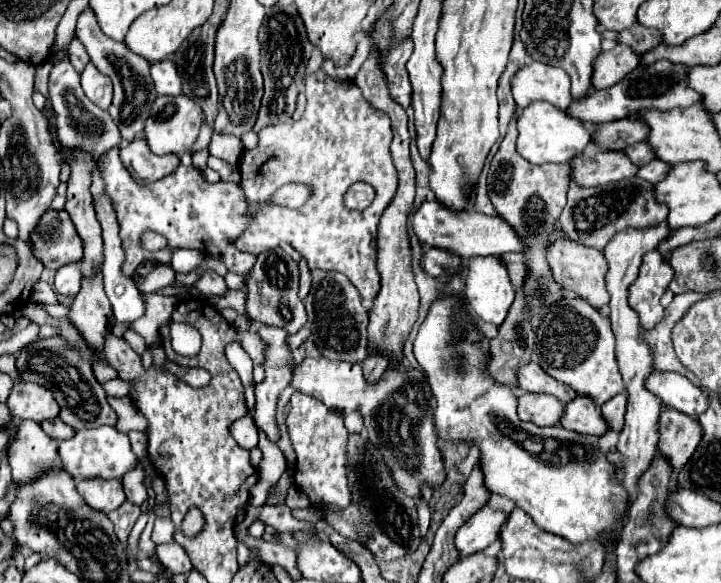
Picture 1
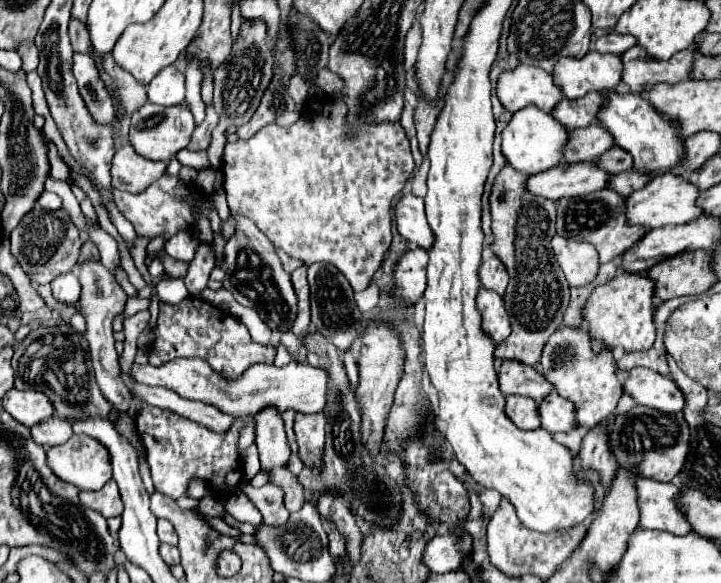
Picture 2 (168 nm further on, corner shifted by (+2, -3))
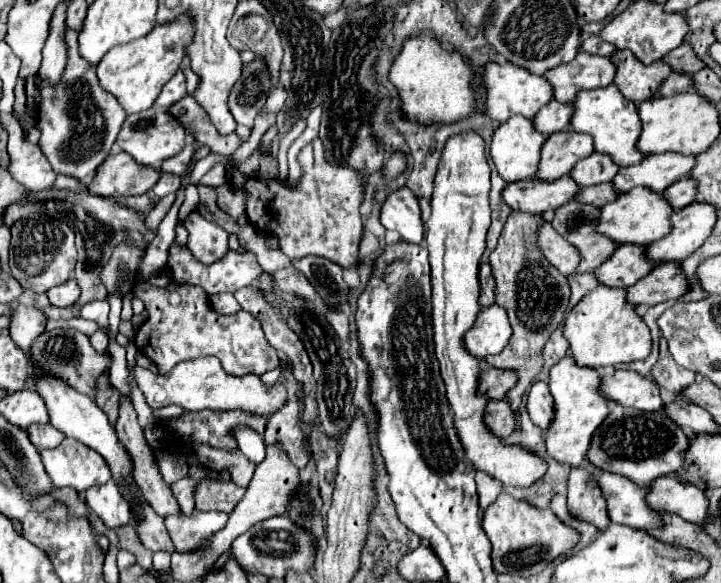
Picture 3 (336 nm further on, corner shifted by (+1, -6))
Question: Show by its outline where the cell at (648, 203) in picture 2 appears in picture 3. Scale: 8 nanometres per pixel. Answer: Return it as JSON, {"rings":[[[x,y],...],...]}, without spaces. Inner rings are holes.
{"rings":[[[639,186],[625,194],[619,194],[617,200],[601,208],[599,232],[619,244],[651,244],[671,232],[671,214],[673,208],[661,192],[653,192],[651,188]]]}

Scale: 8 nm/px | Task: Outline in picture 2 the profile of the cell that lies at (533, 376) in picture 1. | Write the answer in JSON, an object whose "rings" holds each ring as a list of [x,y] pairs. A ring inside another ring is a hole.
{"rings":[[[502,361],[502,367],[498,369],[498,383],[504,395],[530,397],[536,403],[552,391],[552,385],[536,369],[520,361]]]}

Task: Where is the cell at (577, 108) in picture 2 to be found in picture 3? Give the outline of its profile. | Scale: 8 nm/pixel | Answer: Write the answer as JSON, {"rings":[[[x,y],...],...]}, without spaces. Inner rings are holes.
{"rings":[[[551,100],[547,106],[543,106],[539,110],[539,114],[533,118],[535,128],[539,128],[539,132],[543,134],[553,134],[553,132],[561,132],[569,128],[571,116],[573,116],[575,108],[573,104],[563,104],[557,100]]]}

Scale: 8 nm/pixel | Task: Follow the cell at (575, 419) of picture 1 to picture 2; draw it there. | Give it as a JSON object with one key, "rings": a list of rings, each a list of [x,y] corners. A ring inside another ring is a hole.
{"rings":[[[556,391],[548,393],[542,403],[538,405],[540,413],[540,427],[546,429],[548,433],[560,433],[560,431],[570,431],[576,427],[576,417],[574,417],[574,405],[560,397]]]}

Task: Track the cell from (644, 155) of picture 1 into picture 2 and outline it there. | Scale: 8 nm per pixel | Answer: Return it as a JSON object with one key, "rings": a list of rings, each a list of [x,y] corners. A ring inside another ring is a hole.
{"rings":[[[616,145],[610,147],[602,157],[598,157],[594,161],[598,165],[598,169],[604,169],[606,173],[614,175],[614,173],[620,173],[620,171],[628,171],[634,167],[634,161],[630,157],[630,153],[626,153],[624,149],[618,149]]]}

